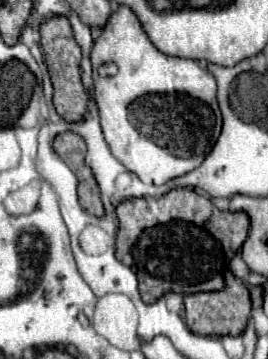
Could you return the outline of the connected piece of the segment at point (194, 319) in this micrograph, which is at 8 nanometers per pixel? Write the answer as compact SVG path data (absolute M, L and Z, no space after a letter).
M230 271L226 273L226 285L220 291L194 293L184 297L186 307L186 325L192 333L198 335L240 335L250 317L250 293L246 285L236 279Z

